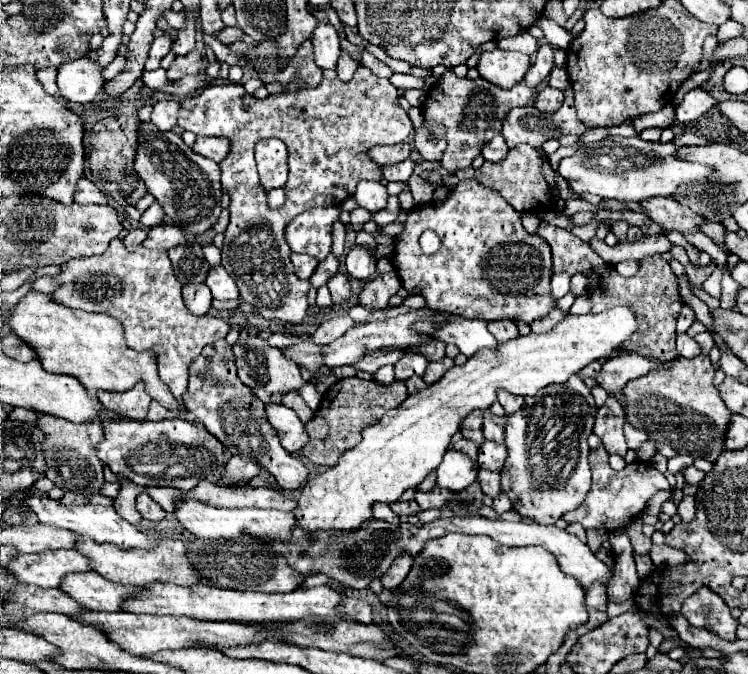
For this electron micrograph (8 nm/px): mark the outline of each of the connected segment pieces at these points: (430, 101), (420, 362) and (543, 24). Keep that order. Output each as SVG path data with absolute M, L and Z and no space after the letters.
M452 67L446 69L446 73L428 89L426 99L422 103L424 121L440 123L446 129L446 151L442 155L442 167L448 173L456 173L460 169L466 169L472 165L472 159L482 153L482 147L502 131L504 117L514 107L524 107L534 99L536 87L530 87L526 83L518 83L512 89L502 89L492 85L490 81L478 77L458 77Z
M408 351L396 365L394 365L394 373L396 373L396 379L400 381L406 381L408 377L412 375L424 375L426 367L428 367L428 357L422 355L422 353L414 353L414 351Z
M544 17L540 18L536 24L542 29L546 41L548 41L552 47L568 49L570 41L572 41L570 32L560 27L557 23L554 23L554 21L550 21Z

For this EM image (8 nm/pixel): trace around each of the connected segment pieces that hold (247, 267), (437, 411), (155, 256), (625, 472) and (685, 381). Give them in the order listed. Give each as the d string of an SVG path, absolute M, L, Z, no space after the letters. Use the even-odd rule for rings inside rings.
M358 67L348 83L326 77L318 87L302 89L300 93L280 93L268 95L266 99L256 99L248 95L242 85L216 83L204 89L200 95L182 101L178 125L184 131L192 131L196 135L206 137L228 137L232 143L228 157L220 163L222 187L230 193L230 225L224 233L222 267L236 281L240 297L250 303L260 317L268 313L268 319L280 319L284 323L300 323L306 317L310 281L302 281L294 273L294 265L290 261L292 251L284 239L284 227L296 215L312 207L340 205L344 199L352 197L352 193L356 191L356 183L362 179L382 179L380 165L374 165L366 155L368 149L372 145L394 145L406 141L414 129L412 121L408 119L408 113L396 105L396 97L398 89L388 79L380 79L370 69ZM268 137L276 137L288 147L290 173L286 183L286 203L280 209L268 207L266 191L262 191L260 187L254 161L254 145Z
M612 307L612 309L604 311L604 313L568 315L564 321L560 321L560 323L558 323L552 331L548 331L548 333L542 333L542 335L530 333L530 335L526 335L526 337L516 337L516 339L512 339L512 341L500 345L500 347L498 347L498 353L478 353L476 357L470 357L462 367L454 365L454 367L452 367L452 369L450 369L450 371L448 371L438 383L426 387L424 393L410 395L410 397L400 405L400 409L392 409L392 411L388 411L388 413L384 415L384 419L380 419L376 425L366 427L364 433L362 433L362 441L360 441L354 449L348 449L348 451L340 457L340 461L338 461L336 467L330 467L326 473L312 477L312 479L304 485L302 495L300 495L300 499L298 499L298 507L296 507L296 519L298 519L298 525L300 525L302 529L312 529L312 533L314 533L316 529L356 529L356 525L362 525L364 521L372 519L372 503L376 503L376 501L392 503L392 501L396 501L406 489L410 489L410 487L418 487L418 485L422 483L422 479L424 479L430 471L434 471L434 469L440 465L440 461L442 461L446 449L450 447L450 439L452 439L452 435L454 435L454 433L458 431L458 427L460 427L462 417L466 417L466 415L468 415L470 411L474 411L474 409L488 409L488 407L496 401L496 389L506 389L506 391L510 391L510 393L514 393L514 395L522 395L522 397L526 397L526 395L534 395L538 389L542 389L542 387L546 387L546 385L552 385L552 383L566 383L570 375L580 373L588 363L592 363L592 361L600 361L600 359L610 359L614 353L618 353L620 347L622 347L622 343L624 343L626 339L630 339L630 337L636 333L636 329L638 329L638 321L636 321L634 313L632 313L628 307Z
M114 239L102 255L64 263L62 273L56 275L56 279L60 281L60 287L52 293L56 301L74 309L106 313L118 319L124 327L128 347L136 351L154 351L158 355L158 375L178 401L188 389L190 363L206 345L224 339L230 331L230 325L222 319L188 313L180 293L182 285L176 285L166 251L152 251L144 245L128 251L122 239Z
M602 445L590 451L590 467L592 467L592 489L590 489L590 493L586 495L586 499L584 499L584 503L580 507L576 507L574 511L562 515L562 519L566 523L576 521L584 529L596 527L596 529L616 531L620 527L626 527L636 515L642 513L648 499L656 491L660 491L660 489L668 491L670 489L666 477L652 463L636 461L632 465L626 465L620 471L614 471L608 465L608 453L606 453L606 449Z
M698 355L692 359L678 357L676 365L668 365L668 369L654 369L644 377L628 381L622 393L626 397L630 423L644 431L648 439L666 443L680 455L692 455L694 459L702 457L714 463L724 451L726 431L732 417L718 387L712 383L714 373L710 357Z

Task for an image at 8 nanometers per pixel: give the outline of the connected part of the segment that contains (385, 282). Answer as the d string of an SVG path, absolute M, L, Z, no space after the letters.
M396 271L376 275L374 281L370 281L362 293L360 293L360 305L370 309L384 309L388 307L388 299L400 289L400 279Z

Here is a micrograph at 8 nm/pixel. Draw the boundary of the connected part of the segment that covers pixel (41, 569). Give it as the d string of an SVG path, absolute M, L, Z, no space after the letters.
M76 549L70 551L52 551L52 553L32 553L20 555L12 565L8 565L10 573L16 573L20 581L38 585L38 587L60 587L62 579L70 573L86 573L92 571L90 559Z

